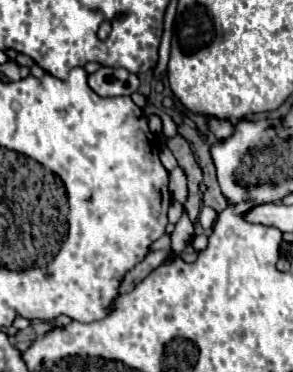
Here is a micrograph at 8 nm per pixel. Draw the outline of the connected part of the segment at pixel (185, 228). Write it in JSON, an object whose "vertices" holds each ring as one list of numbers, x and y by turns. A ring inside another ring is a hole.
{"vertices":[[182,215,182,219,178,221,174,233,170,235,170,247,174,253,182,255,182,251,188,247,188,243,192,241,192,235,194,235,194,227,192,227,192,221,188,219,188,215]]}

